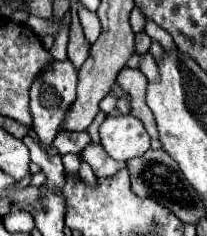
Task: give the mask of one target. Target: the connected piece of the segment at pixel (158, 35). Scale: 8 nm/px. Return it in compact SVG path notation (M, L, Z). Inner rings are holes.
M146 21L146 29L144 29L144 33L148 33L154 41L158 41L158 43L164 47L164 51L172 51L176 48L174 39L172 39L162 27L158 27L154 21Z

